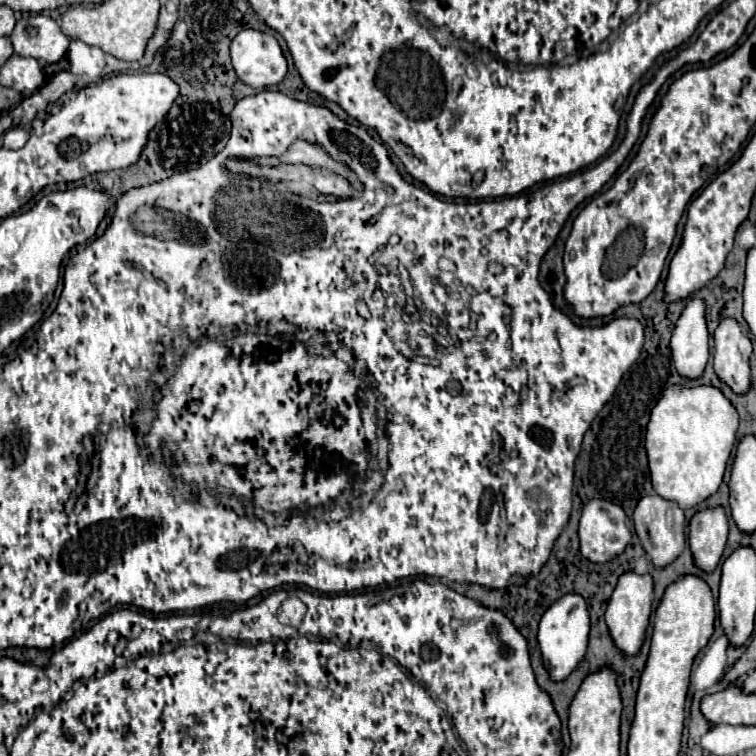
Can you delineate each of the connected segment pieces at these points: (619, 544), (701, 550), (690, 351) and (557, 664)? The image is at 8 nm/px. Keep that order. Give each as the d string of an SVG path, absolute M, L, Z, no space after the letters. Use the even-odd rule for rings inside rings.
M591 499L581 511L579 539L583 557L593 563L611 561L615 555L623 553L631 541L623 507L607 499Z
M721 505L701 509L689 523L689 545L695 565L713 571L723 555L729 535L729 519Z
M693 297L681 311L671 337L673 363L681 375L695 379L703 373L709 359L707 341L709 333L705 323L705 301Z
M567 593L559 597L543 613L539 621L539 647L543 653L545 667L553 681L563 681L583 659L587 651L587 635L589 635L589 609L587 601L579 593Z

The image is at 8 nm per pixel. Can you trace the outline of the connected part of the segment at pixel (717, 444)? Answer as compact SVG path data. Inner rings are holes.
M685 383L667 385L657 397L645 429L645 451L647 451L653 489L665 499L675 499L683 509L695 507L707 497L711 497L723 481L723 473L735 443L737 425L739 425L737 409L723 395L721 389L713 385L691 385L691 387L687 387Z

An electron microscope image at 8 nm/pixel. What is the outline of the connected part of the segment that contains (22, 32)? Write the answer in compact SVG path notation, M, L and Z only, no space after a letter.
M23 15L11 33L11 43L21 57L57 63L67 53L71 39L61 33L61 27L51 17Z

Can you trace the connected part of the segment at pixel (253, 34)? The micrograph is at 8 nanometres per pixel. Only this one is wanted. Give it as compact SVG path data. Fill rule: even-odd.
M243 29L231 41L231 59L237 75L251 87L281 83L287 73L287 59L271 33Z

